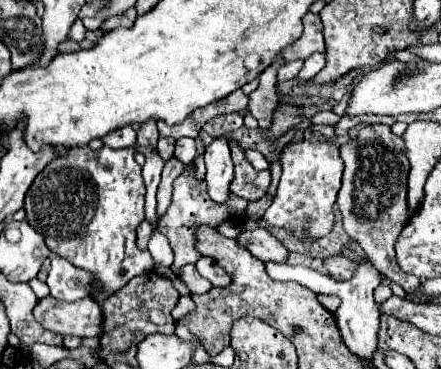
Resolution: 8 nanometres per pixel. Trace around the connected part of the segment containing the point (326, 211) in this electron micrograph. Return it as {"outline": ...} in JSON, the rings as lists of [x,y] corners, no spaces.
{"outline":[[[289,143],[281,153],[281,181],[277,195],[263,219],[269,225],[287,229],[295,239],[303,243],[313,243],[331,233],[335,225],[333,205],[341,189],[343,161],[339,149],[329,143]]]}

